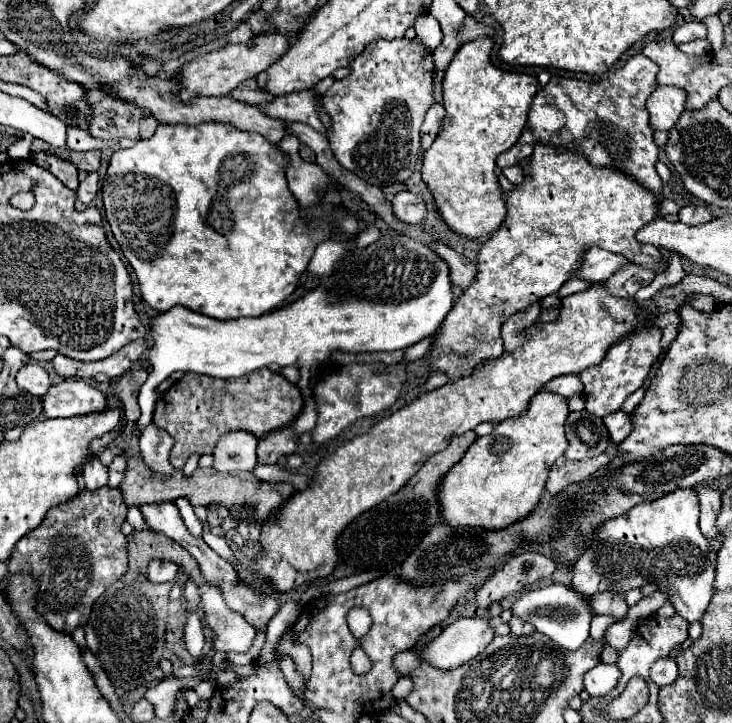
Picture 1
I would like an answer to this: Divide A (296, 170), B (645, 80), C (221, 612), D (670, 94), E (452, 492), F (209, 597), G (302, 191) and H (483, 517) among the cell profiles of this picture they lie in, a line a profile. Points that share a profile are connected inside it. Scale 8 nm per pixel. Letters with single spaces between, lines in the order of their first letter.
A G
B
C F
D
E H

